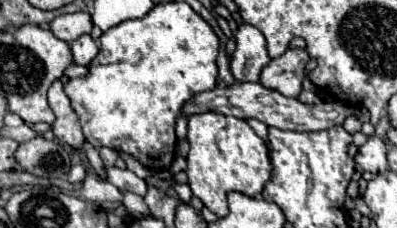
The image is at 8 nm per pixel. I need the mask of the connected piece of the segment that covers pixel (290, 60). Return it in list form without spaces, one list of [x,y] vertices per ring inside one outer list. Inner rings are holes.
[[[292,48],[286,50],[282,56],[274,58],[260,76],[262,86],[278,90],[280,94],[290,94],[294,98],[294,94],[298,94],[298,90],[302,88],[302,80],[304,80],[304,66],[310,60],[308,52],[302,48]]]

